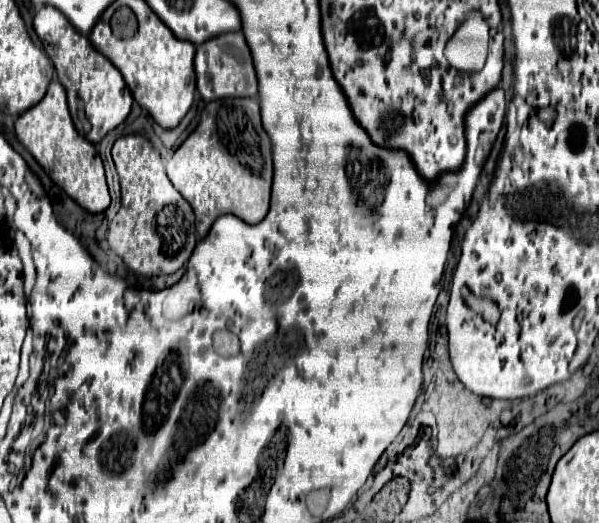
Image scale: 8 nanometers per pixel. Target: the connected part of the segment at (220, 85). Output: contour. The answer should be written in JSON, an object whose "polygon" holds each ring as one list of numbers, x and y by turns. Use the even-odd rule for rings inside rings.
{"polygon":[[242,32,220,34,196,48,196,78,198,78,198,92,200,96,210,102,218,98,244,98,244,96,258,96,258,78,252,64,250,48,244,40]]}

